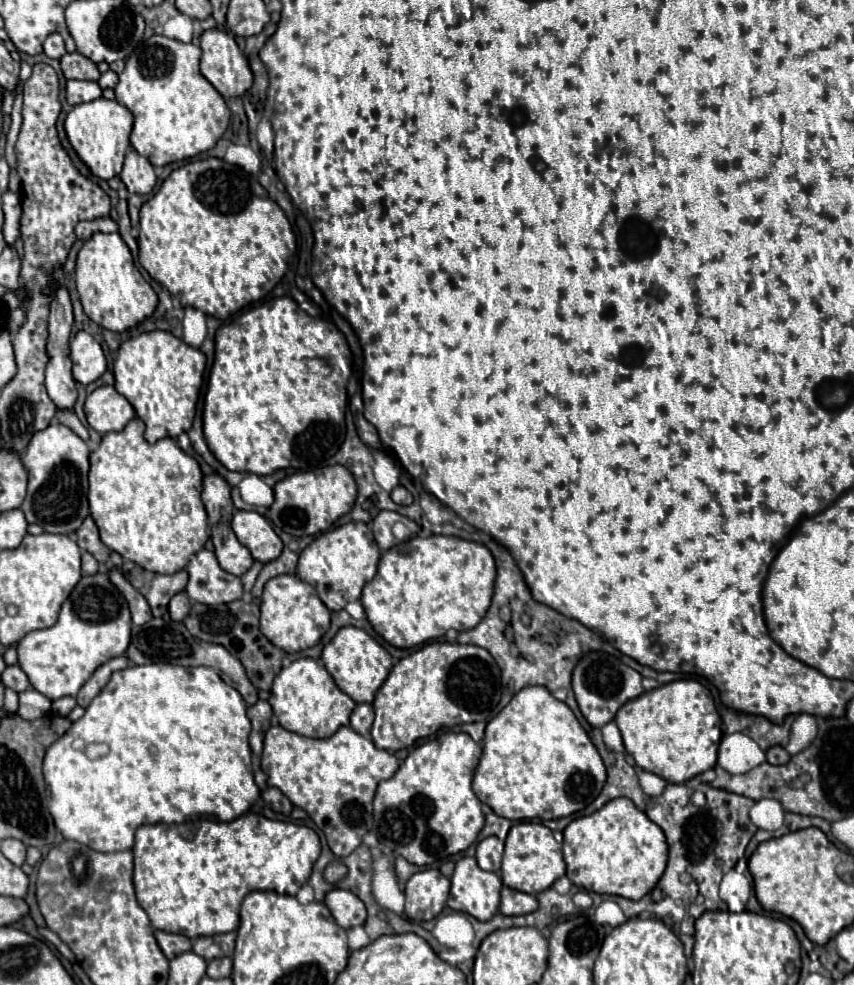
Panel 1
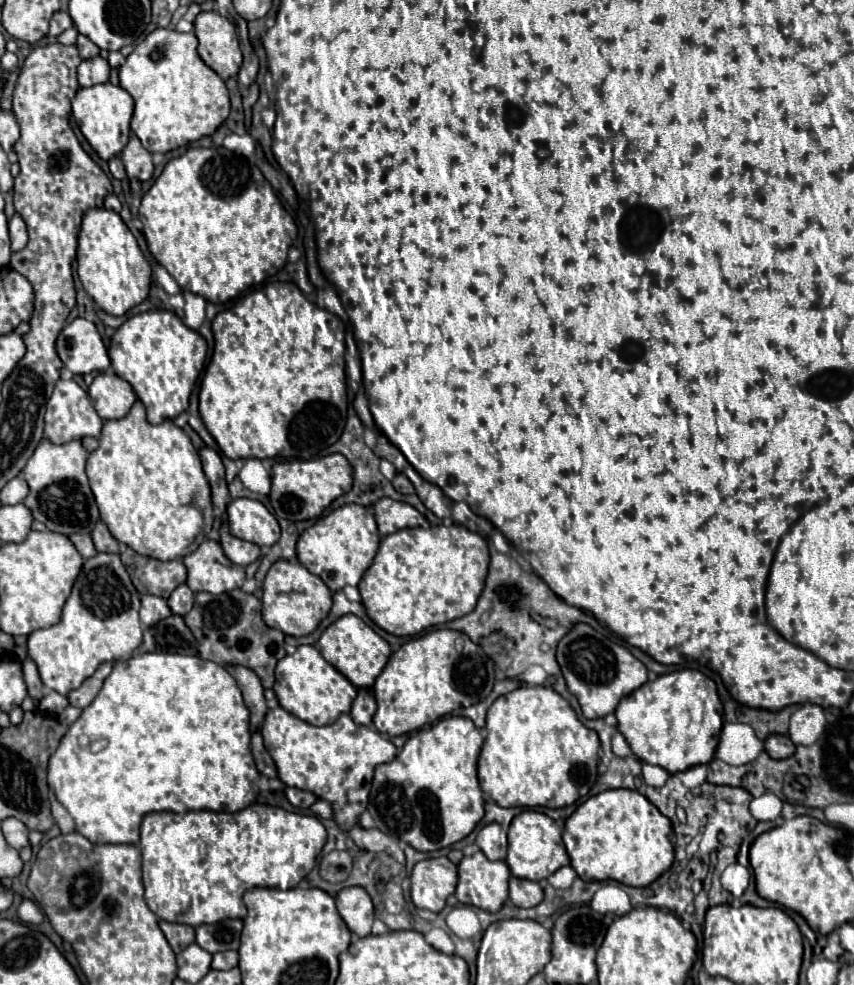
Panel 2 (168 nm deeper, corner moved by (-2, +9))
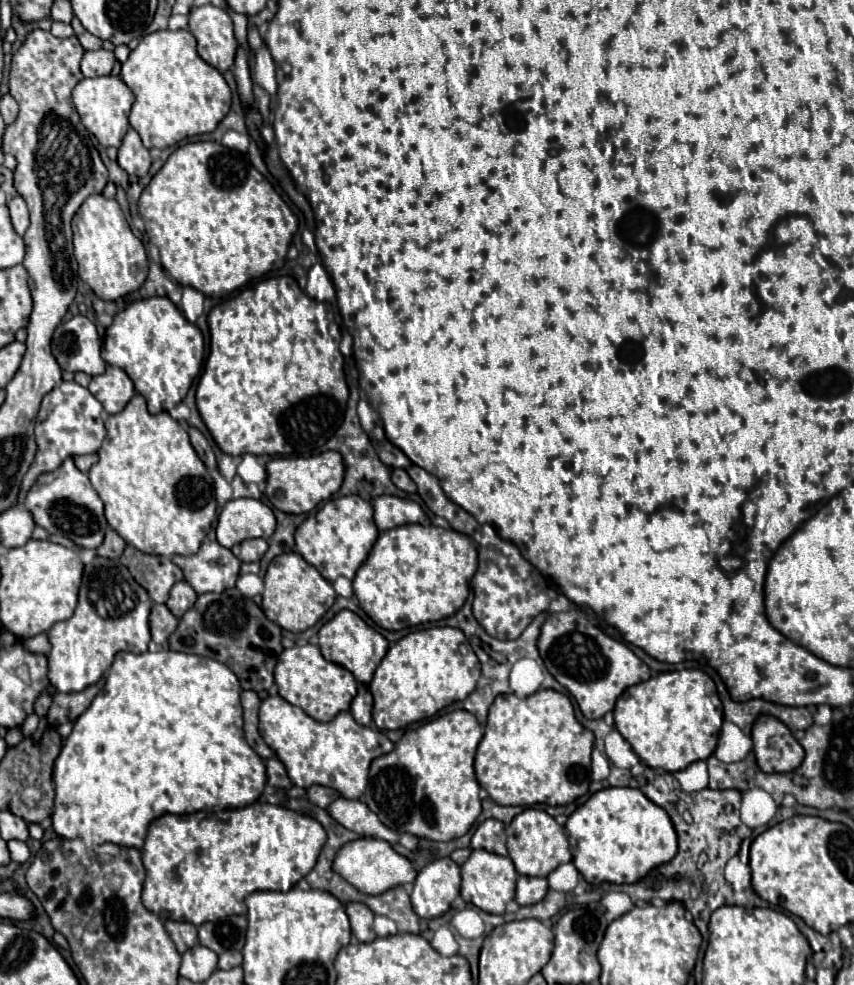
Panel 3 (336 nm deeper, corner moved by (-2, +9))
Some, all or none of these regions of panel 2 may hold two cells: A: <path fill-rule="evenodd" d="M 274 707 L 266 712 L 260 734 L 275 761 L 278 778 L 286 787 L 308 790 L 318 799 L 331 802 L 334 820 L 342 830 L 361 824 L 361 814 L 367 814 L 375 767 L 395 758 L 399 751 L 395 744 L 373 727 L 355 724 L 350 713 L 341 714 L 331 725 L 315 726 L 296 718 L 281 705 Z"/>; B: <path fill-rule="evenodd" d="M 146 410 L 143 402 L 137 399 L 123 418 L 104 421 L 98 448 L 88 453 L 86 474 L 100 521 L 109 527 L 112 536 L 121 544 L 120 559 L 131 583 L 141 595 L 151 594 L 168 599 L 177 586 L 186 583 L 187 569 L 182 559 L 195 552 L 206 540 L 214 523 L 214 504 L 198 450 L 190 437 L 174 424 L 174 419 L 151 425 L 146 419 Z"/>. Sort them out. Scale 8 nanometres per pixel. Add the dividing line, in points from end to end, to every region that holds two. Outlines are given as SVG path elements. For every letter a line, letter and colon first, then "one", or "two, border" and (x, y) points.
A: one
B: two, border (121, 545), (128, 545), (148, 557), (161, 560), (181, 559)

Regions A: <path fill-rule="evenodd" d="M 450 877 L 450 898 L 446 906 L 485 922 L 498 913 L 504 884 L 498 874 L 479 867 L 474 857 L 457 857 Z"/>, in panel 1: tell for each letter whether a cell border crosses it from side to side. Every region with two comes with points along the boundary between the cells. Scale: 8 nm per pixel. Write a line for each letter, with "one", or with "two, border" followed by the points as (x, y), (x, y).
A: one

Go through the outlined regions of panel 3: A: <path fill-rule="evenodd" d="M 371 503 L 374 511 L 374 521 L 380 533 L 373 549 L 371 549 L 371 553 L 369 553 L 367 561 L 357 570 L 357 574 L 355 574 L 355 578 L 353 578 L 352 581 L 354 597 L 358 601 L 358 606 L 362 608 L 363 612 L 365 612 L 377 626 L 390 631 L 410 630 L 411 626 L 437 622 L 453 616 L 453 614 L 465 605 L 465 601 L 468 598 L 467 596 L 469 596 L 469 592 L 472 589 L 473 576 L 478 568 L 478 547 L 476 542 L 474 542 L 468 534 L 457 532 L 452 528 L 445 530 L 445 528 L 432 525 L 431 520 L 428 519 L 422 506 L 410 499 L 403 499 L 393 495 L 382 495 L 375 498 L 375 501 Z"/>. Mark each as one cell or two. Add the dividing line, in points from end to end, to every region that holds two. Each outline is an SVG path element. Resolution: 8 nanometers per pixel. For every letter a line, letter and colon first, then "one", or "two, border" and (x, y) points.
A: two, border (430, 524), (407, 523), (380, 532)

